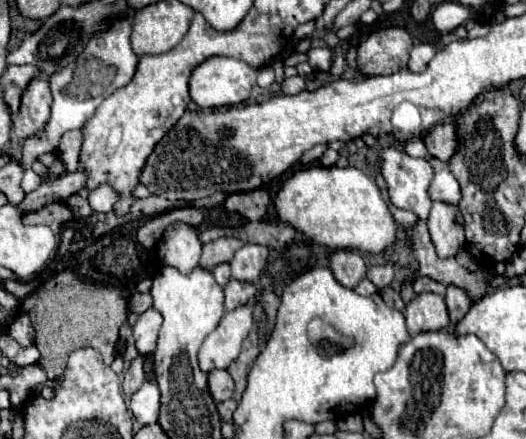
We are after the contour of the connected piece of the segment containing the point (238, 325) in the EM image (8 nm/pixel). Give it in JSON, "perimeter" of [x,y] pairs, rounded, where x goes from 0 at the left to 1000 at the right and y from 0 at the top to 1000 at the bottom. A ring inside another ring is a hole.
{"perimeter":[[[468,690],[422,722],[418,740],[388,772],[380,790],[376,822],[384,845],[395,850],[403,841],[430,841],[452,813],[460,777],[471,768],[483,740],[479,713],[479,690]]]}

